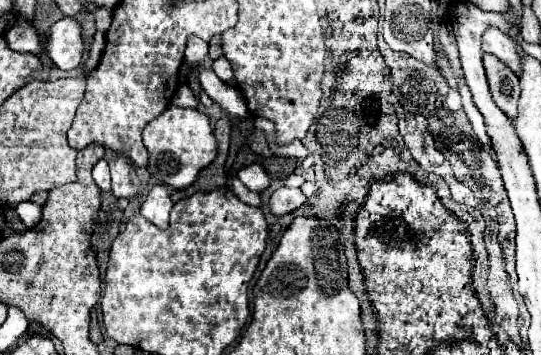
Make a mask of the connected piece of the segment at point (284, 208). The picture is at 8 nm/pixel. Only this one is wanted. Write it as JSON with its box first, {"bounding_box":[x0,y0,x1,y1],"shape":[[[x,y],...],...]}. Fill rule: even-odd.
{"bounding_box":[270,187,306,215],"shape":[[[280,187],[278,191],[272,193],[270,197],[270,211],[272,215],[288,215],[292,211],[296,211],[298,207],[302,207],[306,203],[306,195],[300,189],[290,189],[290,187]]]}

